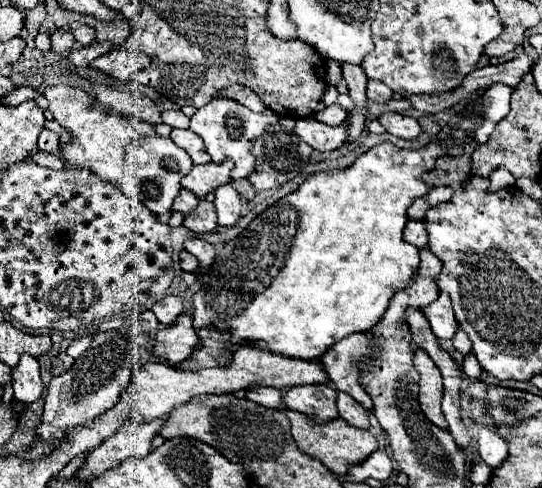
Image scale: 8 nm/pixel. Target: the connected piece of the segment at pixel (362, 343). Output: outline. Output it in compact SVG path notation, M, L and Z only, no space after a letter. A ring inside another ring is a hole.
M370 333L346 337L344 341L332 345L332 349L328 349L328 353L320 359L324 361L324 369L328 369L330 381L336 385L336 389L348 393L366 411L372 411L372 399L368 397L368 393L364 393L364 389L358 383L356 365L364 361L364 357L372 351L370 341L372 341Z

